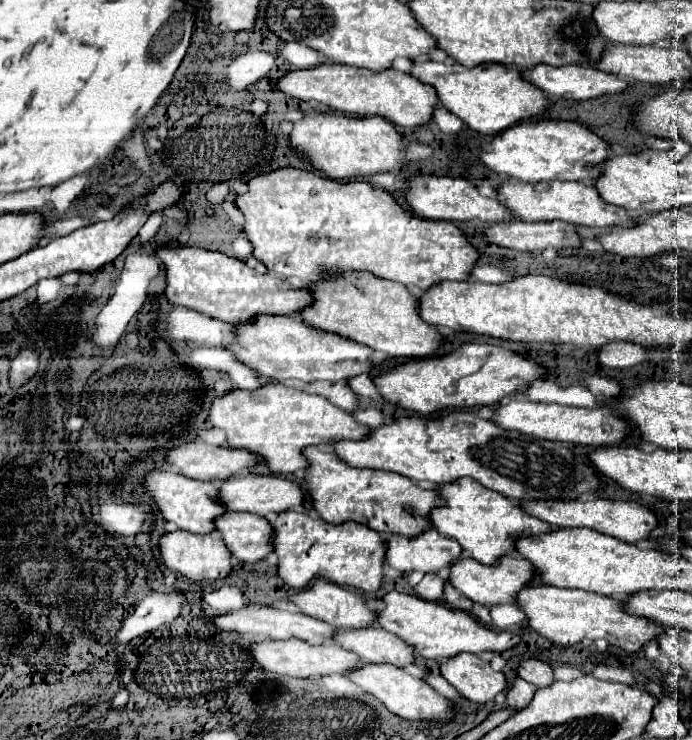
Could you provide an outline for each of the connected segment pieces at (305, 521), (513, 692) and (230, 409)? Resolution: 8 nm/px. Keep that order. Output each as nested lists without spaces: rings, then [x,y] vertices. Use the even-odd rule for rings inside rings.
[[[285,512],[273,520],[275,554],[279,556],[279,576],[295,590],[303,590],[315,578],[325,578],[337,586],[351,586],[363,592],[377,592],[383,582],[387,540],[383,534],[361,524],[329,524],[303,512]]]
[[[517,678],[515,684],[511,686],[511,690],[507,692],[507,698],[505,702],[501,704],[501,708],[509,708],[509,710],[523,710],[525,706],[529,706],[529,702],[533,700],[533,694],[535,694],[535,686]]]
[[[267,384],[259,390],[233,390],[217,398],[209,412],[209,422],[227,432],[231,448],[249,450],[265,458],[267,466],[277,474],[293,474],[309,466],[303,448],[329,444],[339,440],[365,440],[371,430],[357,422],[349,412],[333,406],[319,394],[309,394],[283,384]]]

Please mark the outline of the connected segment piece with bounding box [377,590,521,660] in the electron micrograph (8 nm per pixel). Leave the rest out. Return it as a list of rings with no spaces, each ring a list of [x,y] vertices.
[[[393,590],[387,596],[383,596],[383,602],[385,602],[385,608],[381,612],[377,612],[377,626],[397,634],[401,640],[415,646],[417,654],[423,658],[447,660],[461,652],[471,652],[471,654],[505,652],[521,642],[521,638],[513,632],[499,632],[489,626],[483,626],[469,612],[453,610],[445,604],[429,602],[419,596],[411,596],[411,594]]]

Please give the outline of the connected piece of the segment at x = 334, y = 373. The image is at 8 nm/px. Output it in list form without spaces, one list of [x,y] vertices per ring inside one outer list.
[[[301,316],[261,318],[257,326],[237,326],[237,344],[229,346],[229,350],[263,378],[301,380],[307,384],[317,380],[337,384],[359,374],[369,374],[375,368],[369,346],[313,328],[305,324]]]

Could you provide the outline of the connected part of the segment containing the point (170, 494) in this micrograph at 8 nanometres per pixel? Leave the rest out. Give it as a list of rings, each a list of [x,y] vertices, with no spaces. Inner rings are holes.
[[[153,470],[147,476],[145,488],[155,498],[167,522],[173,522],[179,528],[193,534],[207,534],[207,532],[213,532],[215,520],[227,512],[227,508],[221,504],[221,498],[219,498],[219,490],[223,483],[193,480],[193,478],[187,478],[169,470]]]

